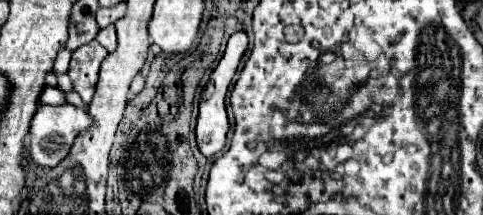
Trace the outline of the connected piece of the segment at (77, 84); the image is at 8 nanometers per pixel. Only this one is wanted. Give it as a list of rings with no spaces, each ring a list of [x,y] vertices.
[[[92,40],[72,52],[72,60],[70,60],[66,74],[70,76],[72,86],[82,96],[84,104],[88,104],[92,100],[94,86],[98,82],[98,70],[106,56],[108,56],[106,48],[102,48],[96,40]]]

